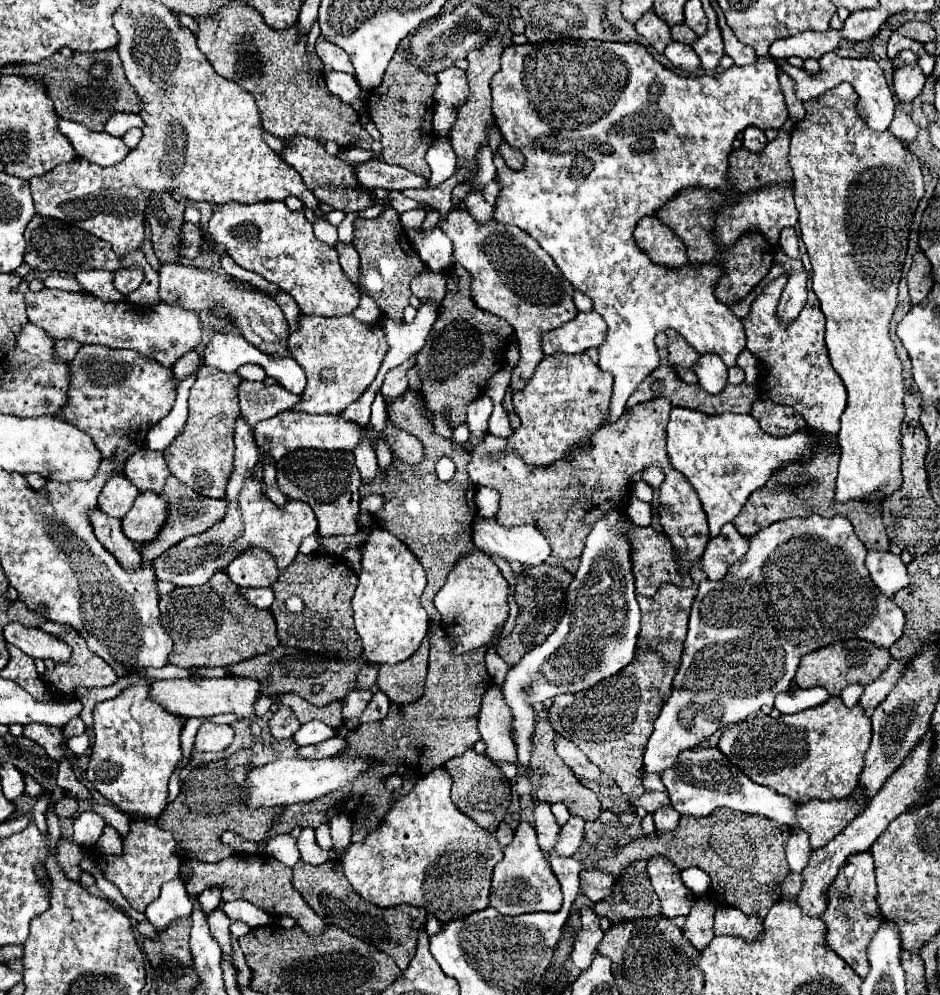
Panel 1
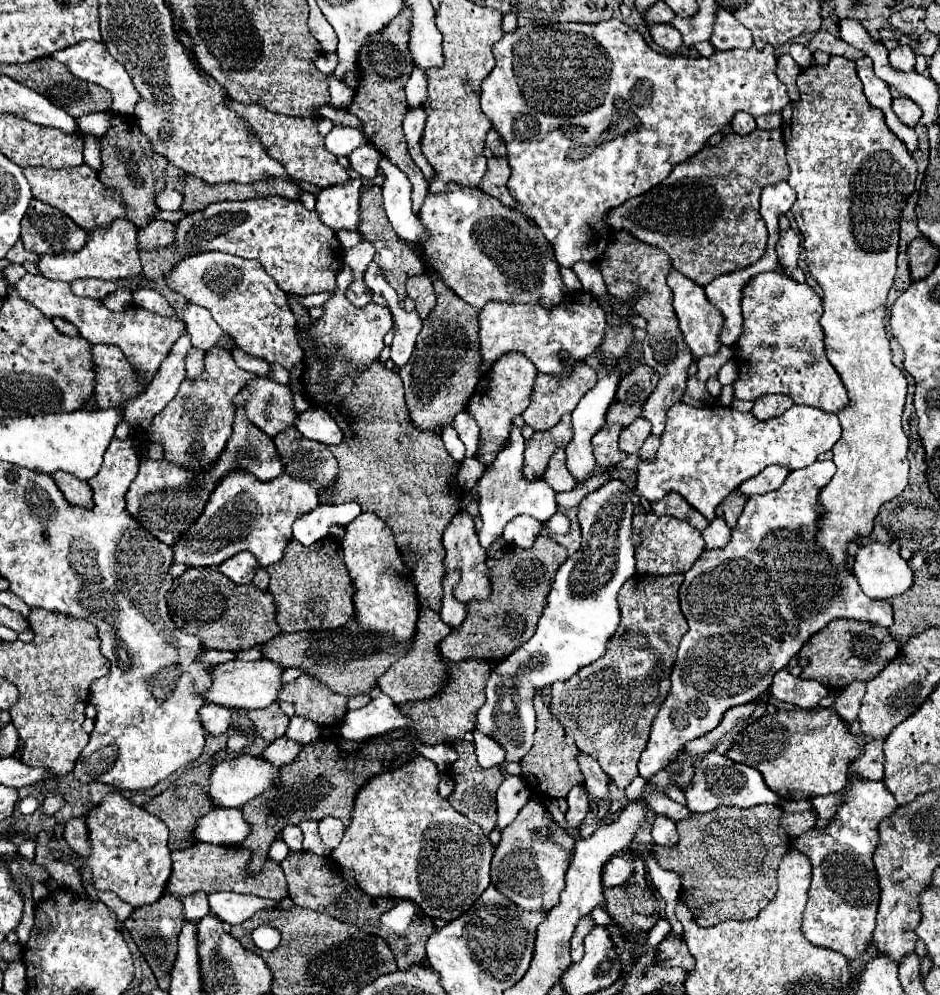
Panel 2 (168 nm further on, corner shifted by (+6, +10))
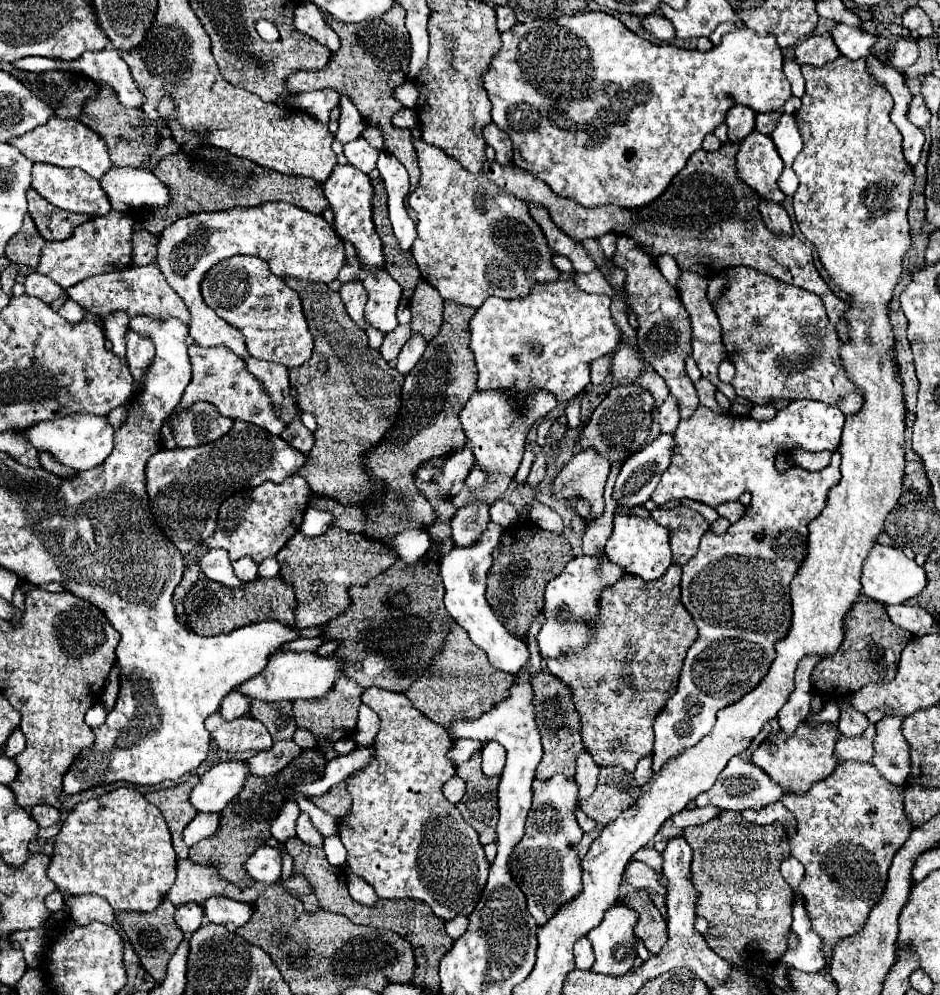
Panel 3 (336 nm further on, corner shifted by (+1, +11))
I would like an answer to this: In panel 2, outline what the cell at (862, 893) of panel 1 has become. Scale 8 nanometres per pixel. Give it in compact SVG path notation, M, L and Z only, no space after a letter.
M855 780L847 784L847 790L849 796L835 818L821 832L803 832L795 840L795 848L807 854L813 866L809 900L803 914L805 938L815 946L835 950L853 960L853 956L865 952L865 944L871 940L879 906L877 872L871 860L877 848L877 826L897 808L897 802L883 782Z

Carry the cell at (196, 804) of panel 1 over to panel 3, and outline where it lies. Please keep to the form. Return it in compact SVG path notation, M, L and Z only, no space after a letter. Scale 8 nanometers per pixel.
M190 775L184 783L180 783L176 787L150 791L144 795L152 805L156 805L162 811L162 815L168 823L168 829L172 833L172 843L174 843L174 851L176 851L178 859L188 857L188 847L182 841L182 831L196 815L194 807L188 803L188 797L190 797L192 787L198 783L198 779L200 779L198 775Z

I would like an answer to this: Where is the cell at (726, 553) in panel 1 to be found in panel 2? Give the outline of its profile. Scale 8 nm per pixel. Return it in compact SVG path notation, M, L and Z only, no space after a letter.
M715 518L701 534L703 534L707 550L721 548L721 546L729 544L729 540L731 540L731 530L723 518Z

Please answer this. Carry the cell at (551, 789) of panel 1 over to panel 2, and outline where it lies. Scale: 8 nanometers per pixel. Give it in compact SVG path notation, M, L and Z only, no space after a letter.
M535 696L535 712L537 712L537 732L535 732L535 744L529 750L529 754L521 760L521 778L525 780L525 786L531 790L531 794L537 794L541 798L565 798L569 790L577 784L583 784L581 770L577 766L577 746L573 742L565 740L565 730L553 714L549 712L547 702L543 696Z

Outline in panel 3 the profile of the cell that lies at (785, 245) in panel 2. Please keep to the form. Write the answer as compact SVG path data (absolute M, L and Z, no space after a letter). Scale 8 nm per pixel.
M760 197L760 207L758 207L760 215L762 215L762 221L766 223L766 227L776 233L776 235L792 235L792 223L790 223L790 217L788 213L784 211L782 205L774 203L774 201L768 201L768 199L762 199Z

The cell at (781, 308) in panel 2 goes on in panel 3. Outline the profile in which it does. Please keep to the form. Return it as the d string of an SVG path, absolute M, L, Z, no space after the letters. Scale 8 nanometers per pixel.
M750 267L724 269L728 287L712 303L720 325L726 357L736 367L732 387L750 403L812 399L854 415L864 405L862 391L848 379L838 359L838 335L826 317L822 299L800 287L782 283Z

